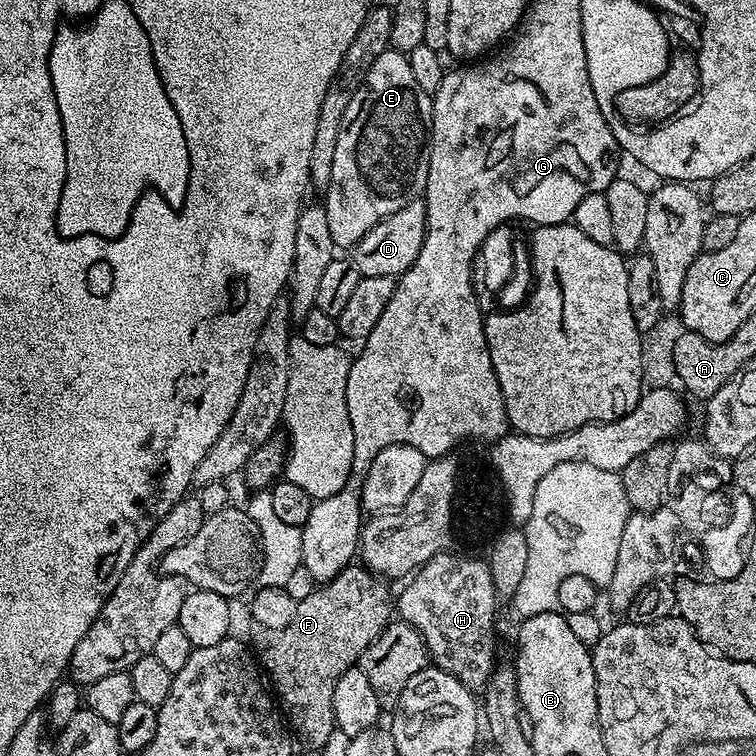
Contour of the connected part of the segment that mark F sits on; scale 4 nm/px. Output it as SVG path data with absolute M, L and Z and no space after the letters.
M349 563L343 568L333 580L321 583L313 590L309 596L304 596L301 600L295 600L292 596L287 596L287 591L284 588L265 588L259 589L260 593L252 600L252 640L250 639L251 647L254 649L255 655L258 657L258 663L266 673L267 679L270 681L271 687L274 689L275 695L278 697L278 703L286 713L287 723L290 725L291 731L294 733L295 739L300 740L308 748L324 748L328 744L328 739L331 738L332 732L337 731L336 723L334 722L334 686L338 683L338 678L342 678L342 674L346 674L346 670L357 667L361 654L370 646L370 642L374 642L383 634L384 629L388 627L394 616L394 604L388 600L389 585L383 579L377 578L368 571L367 568L359 563Z

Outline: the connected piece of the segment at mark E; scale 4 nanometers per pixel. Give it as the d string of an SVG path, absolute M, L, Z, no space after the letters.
M389 50L383 52L370 66L366 78L360 84L360 89L350 98L350 106L346 106L346 114L342 118L342 130L338 130L338 146L334 146L334 170L330 174L330 186L326 190L326 198L322 203L326 210L326 222L330 222L330 238L334 238L337 249L351 250L356 247L356 243L366 235L371 228L378 226L382 218L394 214L394 210L402 210L406 202L417 199L423 193L428 181L428 146L430 143L430 129L432 127L432 97L426 94L426 90L418 87L418 82L414 78L414 73L410 70L410 62L403 52Z

